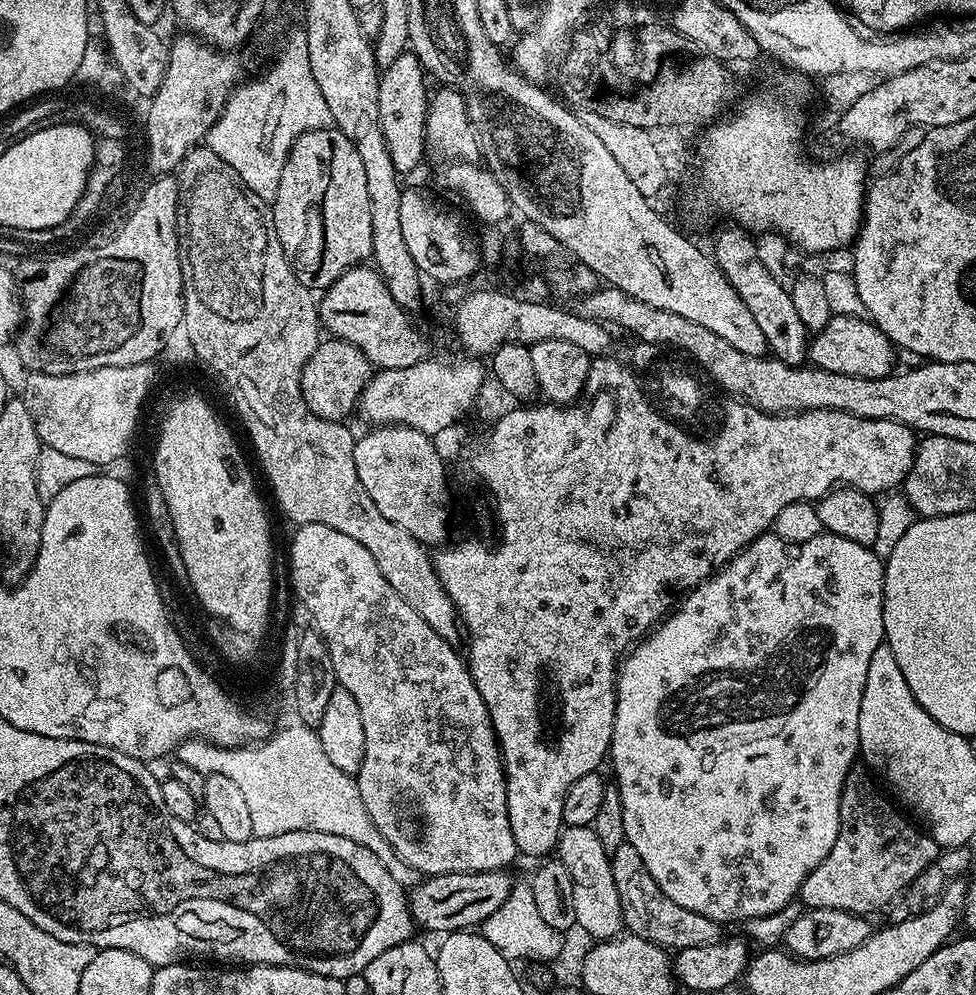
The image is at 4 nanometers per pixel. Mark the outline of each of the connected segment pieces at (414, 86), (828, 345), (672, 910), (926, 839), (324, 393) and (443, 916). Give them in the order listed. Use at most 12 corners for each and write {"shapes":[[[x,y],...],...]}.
{"shapes":[[[405,50],[380,73],[378,114],[397,172],[426,157],[429,81]],[[833,315],[810,360],[834,374],[893,375],[898,349],[871,320]],[[638,850],[611,853],[624,928],[660,948],[710,946],[715,920],[670,902]],[[849,772],[805,909],[880,912],[942,851]],[[321,339],[302,370],[318,418],[357,411],[374,366],[358,346]],[[507,871],[421,879],[408,896],[428,932],[472,930],[506,902]]]}

